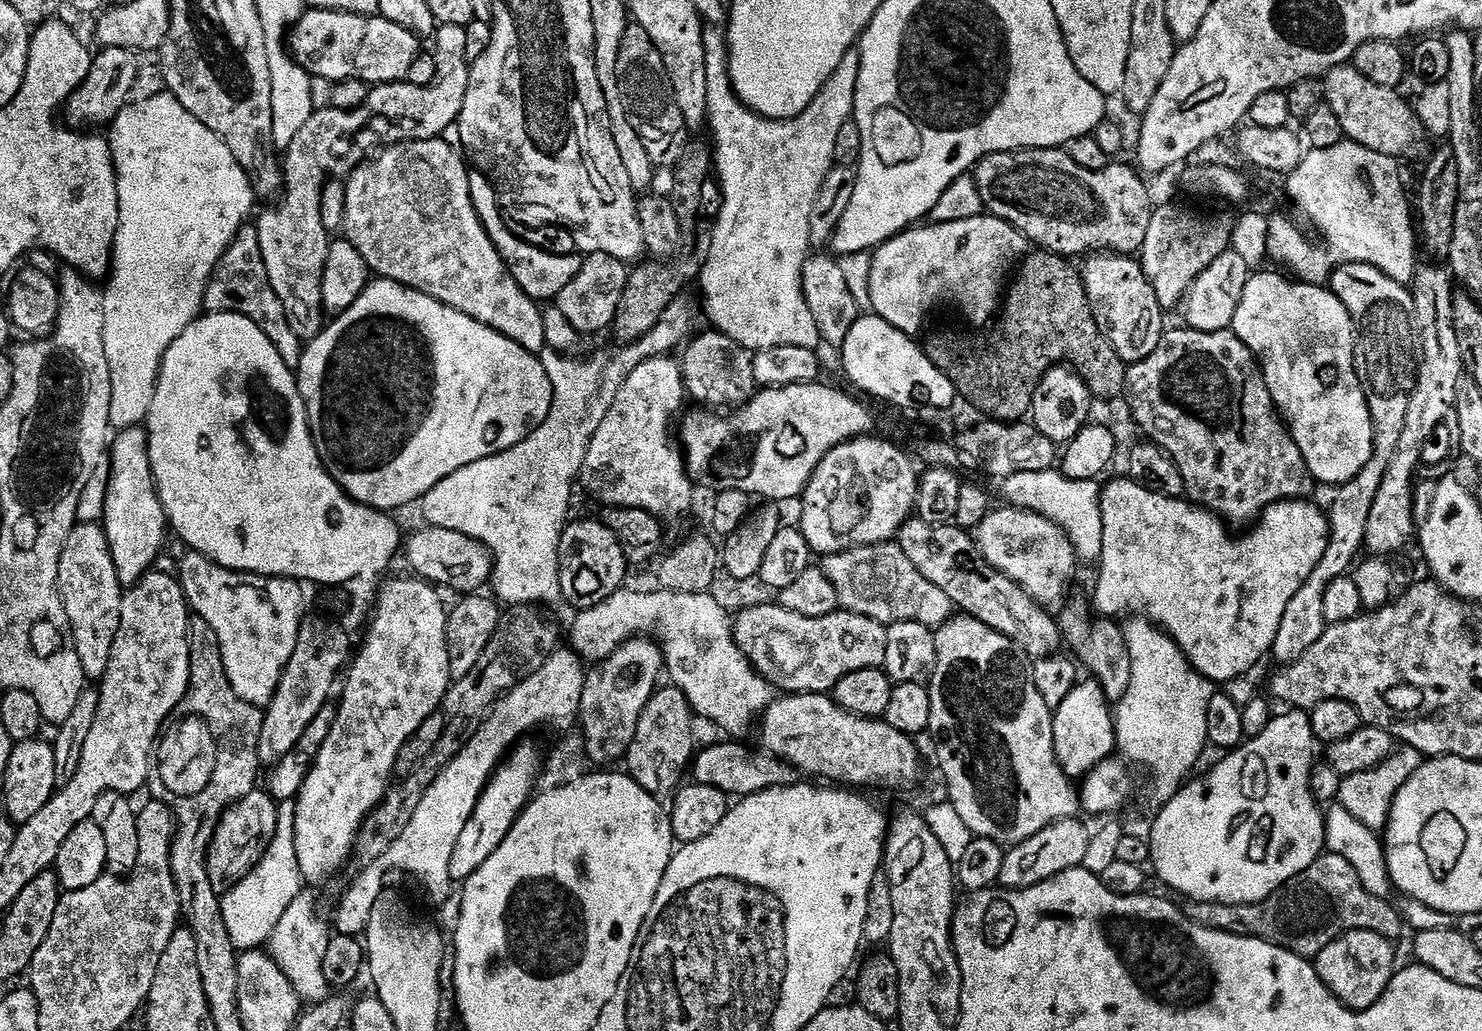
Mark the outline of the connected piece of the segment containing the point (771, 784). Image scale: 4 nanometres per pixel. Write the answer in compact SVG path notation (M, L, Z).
M744 742L724 743L728 744L712 744L709 748L701 747L695 753L690 765L690 776L695 783L702 786L714 786L730 798L753 796L771 788L791 788L797 783L796 769L785 760L780 760L772 753L763 750L751 752Z

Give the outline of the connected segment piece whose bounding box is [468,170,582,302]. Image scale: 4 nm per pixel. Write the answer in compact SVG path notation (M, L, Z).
M472 170L469 171L468 181L470 182L470 198L474 202L474 210L478 214L480 224L486 230L490 242L494 242L500 257L504 259L504 264L508 267L508 273L512 275L514 282L518 282L518 286L526 295L537 302L548 302L559 296L561 290L578 274L582 263L581 257L579 255L576 255L577 257L555 256L552 252L543 252L542 249L519 240L511 232L513 229L509 221L502 215L496 199L496 189L488 183L488 179L481 172Z

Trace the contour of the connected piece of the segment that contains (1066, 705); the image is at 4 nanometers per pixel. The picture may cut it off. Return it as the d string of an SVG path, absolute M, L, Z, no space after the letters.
M1091 678L1077 683L1076 688L1070 690L1066 702L1062 702L1062 706L1054 710L1052 725L1054 754L1069 778L1083 778L1090 775L1102 761L1109 759L1117 751L1113 709L1104 697L1100 683Z

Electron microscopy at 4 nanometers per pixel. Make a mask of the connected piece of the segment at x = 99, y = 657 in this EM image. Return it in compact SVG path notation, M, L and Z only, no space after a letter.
M77 523L73 528L59 559L58 582L75 653L78 654L85 679L99 682L109 669L110 653L121 628L121 606L124 601L124 586L114 569L109 540L99 523Z

